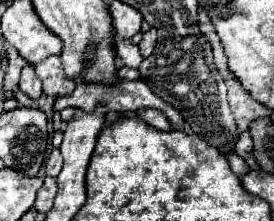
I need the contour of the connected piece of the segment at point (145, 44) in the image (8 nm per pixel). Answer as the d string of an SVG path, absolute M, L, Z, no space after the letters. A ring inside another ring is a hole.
M150 28L148 32L144 32L144 38L142 38L142 42L138 44L138 46L140 46L140 52L144 54L144 58L152 54L152 50L154 50L154 46L156 46L156 38L158 38L158 32L156 32L156 28Z

